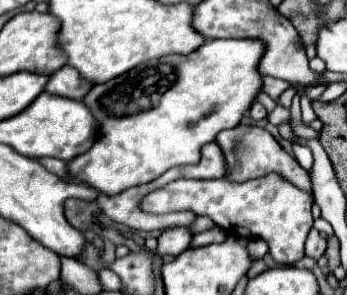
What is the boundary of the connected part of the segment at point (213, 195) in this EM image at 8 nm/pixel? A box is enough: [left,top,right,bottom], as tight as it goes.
[141,174,313,266]

